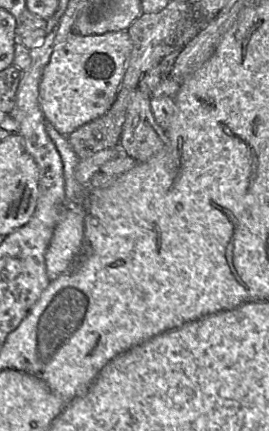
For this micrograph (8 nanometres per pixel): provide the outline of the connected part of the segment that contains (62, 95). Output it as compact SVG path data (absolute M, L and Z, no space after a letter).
M127 30L88 36L71 32L51 54L39 83L38 102L47 123L50 123L58 133L67 138L80 126L102 116L116 98L130 52L131 41Z

